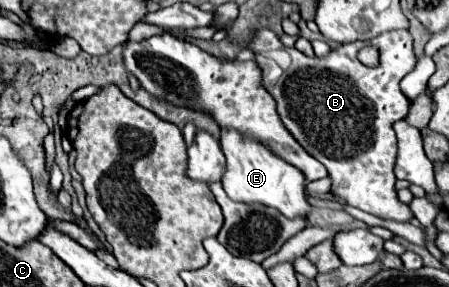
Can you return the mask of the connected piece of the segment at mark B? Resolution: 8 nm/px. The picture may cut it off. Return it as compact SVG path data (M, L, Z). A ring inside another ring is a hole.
M258 29L254 41L250 43L250 49L254 49L256 63L264 73L264 85L276 99L282 123L286 125L286 129L290 129L290 133L294 133L300 145L328 169L328 175L334 181L334 191L330 193L344 199L348 205L368 211L380 219L410 223L410 219L414 217L412 209L398 199L394 189L394 163L398 153L398 141L392 123L404 119L410 105L410 101L400 91L398 83L406 73L410 73L416 67L412 37L406 31L390 31L370 41L354 41L340 45L338 49L332 49L328 57L320 59L308 57L296 47L284 47L272 31ZM366 45L374 45L380 51L380 63L376 67L366 67L358 59L358 51Z

